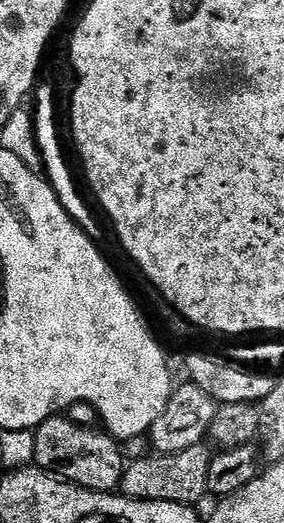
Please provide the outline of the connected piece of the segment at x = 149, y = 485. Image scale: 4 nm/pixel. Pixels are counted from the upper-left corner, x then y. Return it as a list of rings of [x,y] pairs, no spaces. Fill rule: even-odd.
[[[204,442],[197,443],[182,451],[163,455],[149,453],[146,459],[137,459],[125,468],[125,476],[121,479],[120,494],[132,499],[146,499],[147,501],[175,501],[197,505],[201,498],[206,498],[207,469],[211,458],[211,451],[205,448]]]

